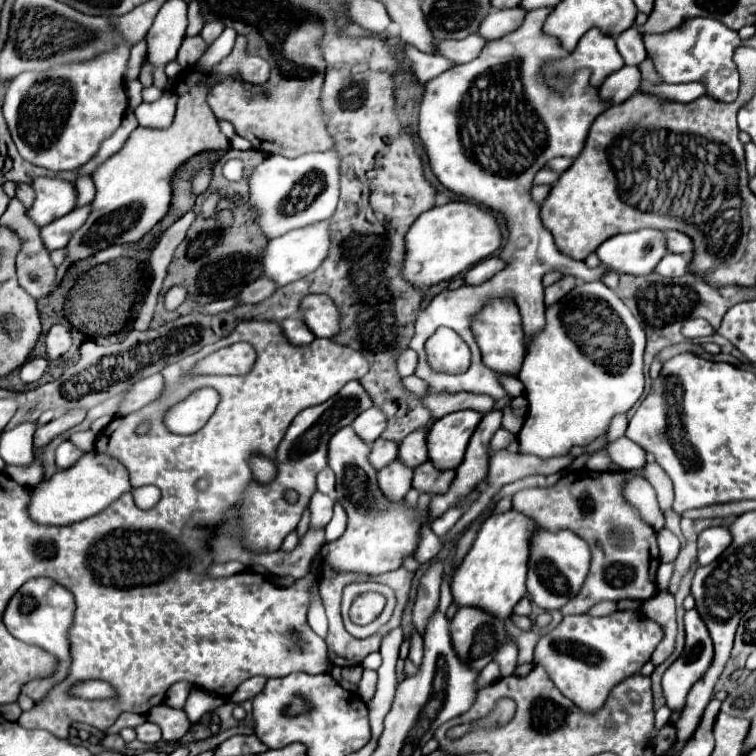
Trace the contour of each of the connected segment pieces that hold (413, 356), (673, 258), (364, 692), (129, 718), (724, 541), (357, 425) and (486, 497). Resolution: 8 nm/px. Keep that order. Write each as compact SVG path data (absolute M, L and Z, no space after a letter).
M410 348L404 350L404 354L398 358L398 372L402 374L402 378L412 376L416 370L416 364L418 364L418 354Z
M666 254L662 262L656 266L656 272L660 276L682 276L688 272L688 256L686 254Z
M364 670L364 676L362 680L358 682L358 690L356 694L364 700L364 702L370 702L372 696L376 692L376 672L374 670Z
M122 712L120 714L120 718L116 720L116 724L110 728L110 730L106 730L106 734L118 734L122 728L126 728L126 726L130 726L130 728L136 728L138 724L142 724L146 718L144 716L138 716L138 714L132 714L132 712Z
M722 526L704 530L698 536L698 564L700 566L712 564L726 550L726 546L730 546L730 542L732 542L732 536Z
M372 406L370 410L362 412L354 422L352 422L354 432L366 442L372 444L376 438L380 438L380 434L386 428L386 416L382 410L378 410L376 406Z
M504 448L504 450L498 450L498 452L492 452L492 458L490 458L490 472L488 472L488 486L482 490L482 494L478 496L478 500L474 500L474 502L468 506L465 513L448 534L440 538L442 544L445 545L453 540L458 533L474 521L474 518L478 518L478 516L480 516L480 512L484 512L484 510L488 508L488 504L490 504L490 502L492 502L492 498L500 492L500 488L502 488L502 486L506 486L506 484L510 484L510 482L516 482L516 480L520 480L520 478L526 478L526 476L534 476L534 474L548 476L548 474L562 472L570 462L572 462L572 458L570 458L570 456L560 456L560 458L548 458L548 460L542 460L542 458L532 456L532 454L508 452L506 448Z

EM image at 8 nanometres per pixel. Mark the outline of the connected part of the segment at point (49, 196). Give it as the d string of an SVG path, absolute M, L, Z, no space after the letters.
M50 176L34 178L34 190L36 202L28 212L28 216L38 226L46 226L56 218L66 216L76 206L76 188L72 182L66 182L62 178Z

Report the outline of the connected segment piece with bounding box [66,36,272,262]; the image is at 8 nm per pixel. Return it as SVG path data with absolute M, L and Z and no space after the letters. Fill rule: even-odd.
M238 36L234 50L214 68L192 66L184 72L184 78L178 78L182 86L176 104L174 122L168 128L136 128L120 152L110 156L94 174L96 198L92 202L92 212L88 222L72 236L68 242L68 258L72 262L84 260L94 252L108 248L112 244L138 242L144 234L148 234L168 212L172 200L172 176L174 172L188 162L192 156L206 150L228 150L228 138L218 130L218 122L214 114L210 114L210 106L206 102L208 90L226 80L240 78L248 84L266 84L270 78L270 62L260 56L248 54L246 36ZM120 210L120 214L112 214Z

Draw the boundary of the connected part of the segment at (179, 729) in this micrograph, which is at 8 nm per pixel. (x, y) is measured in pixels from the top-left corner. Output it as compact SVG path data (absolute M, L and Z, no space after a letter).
M158 704L154 706L148 716L148 720L156 722L162 728L162 738L166 742L178 742L182 740L182 736L192 728L190 720L186 718L186 714L182 710L174 710L166 704Z

